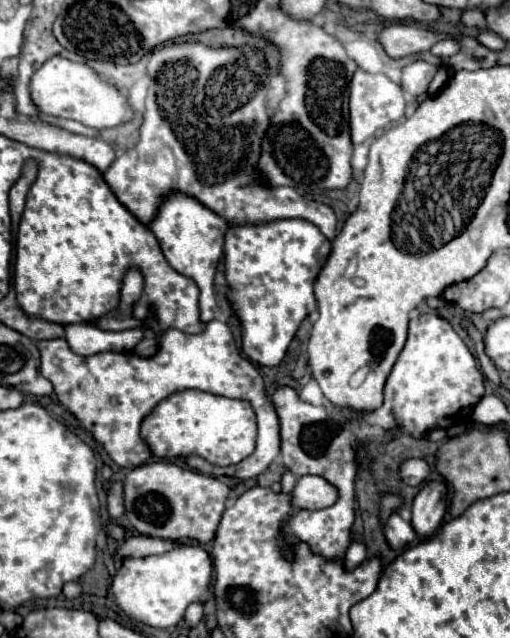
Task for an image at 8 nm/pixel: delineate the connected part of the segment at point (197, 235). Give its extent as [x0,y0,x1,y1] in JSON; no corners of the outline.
[146,193,228,323]

